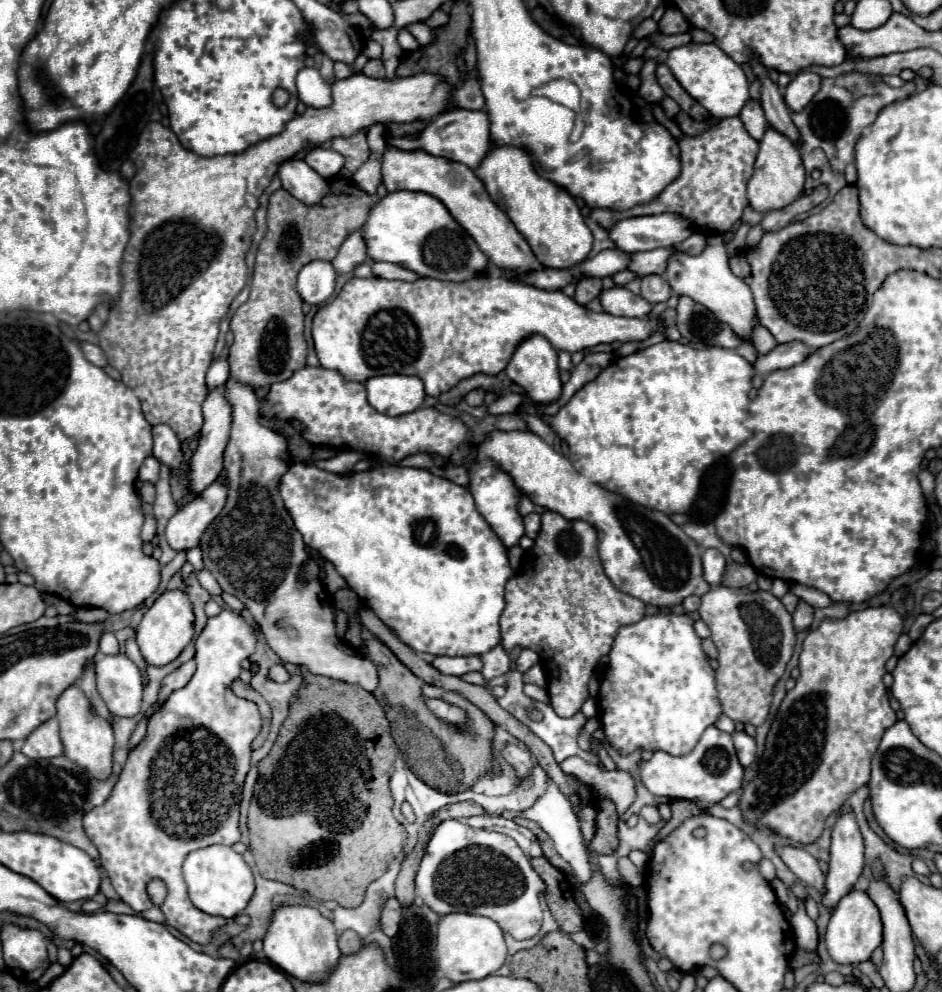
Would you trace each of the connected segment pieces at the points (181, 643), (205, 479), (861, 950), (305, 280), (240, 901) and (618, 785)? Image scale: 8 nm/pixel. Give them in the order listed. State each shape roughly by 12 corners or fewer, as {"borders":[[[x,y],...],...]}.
{"borders":[[[186,591],[162,593],[136,643],[148,665],[174,661],[194,635]],[[226,385],[208,393],[190,461],[194,493],[224,469],[232,405]],[[852,889],[832,911],[834,961],[868,961],[882,943],[880,911]],[[312,261],[298,275],[304,303],[320,305],[334,293],[336,271]],[[226,845],[184,861],[190,901],[236,917],[254,893],[242,855]],[[568,757],[564,773],[610,799],[624,815],[634,801],[634,779],[626,771]]]}

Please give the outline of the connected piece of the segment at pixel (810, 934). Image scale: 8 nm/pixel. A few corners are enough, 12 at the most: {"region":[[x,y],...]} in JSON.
{"region":[[804,905],[790,917],[796,945],[814,953],[818,947],[816,923]]}

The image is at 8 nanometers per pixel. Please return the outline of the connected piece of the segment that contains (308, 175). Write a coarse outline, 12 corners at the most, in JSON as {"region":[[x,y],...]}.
{"region":[[302,159],[282,161],[278,177],[290,195],[308,205],[328,181]]}

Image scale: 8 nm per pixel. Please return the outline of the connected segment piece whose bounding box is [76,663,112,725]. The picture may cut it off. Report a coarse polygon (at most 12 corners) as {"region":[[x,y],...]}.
{"region":[[94,663],[76,683],[92,709],[112,725],[112,713],[96,691]]}

